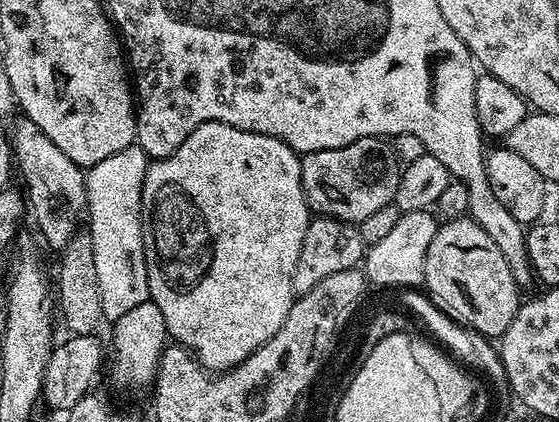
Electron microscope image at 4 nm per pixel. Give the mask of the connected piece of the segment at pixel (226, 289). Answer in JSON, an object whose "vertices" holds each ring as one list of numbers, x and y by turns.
{"vertices":[[206,122,198,126,174,150,172,156,161,160,152,160,146,170,146,178,142,182,142,226,144,227,144,249,146,250,146,274,150,282,149,297,162,310,162,318,166,318,166,330,175,343,188,349,196,357,197,362,209,372,217,374,227,372,229,368,238,366,254,350,261,348,278,330,282,330,282,322,286,322,286,314,290,314,290,306,294,299,292,275,294,266,298,266,298,253,302,251,302,238,306,238,306,226,310,219,310,209,304,197,302,174,300,173,301,157,286,142,278,138,270,138,266,134,254,134,246,130,238,130,229,124]]}

